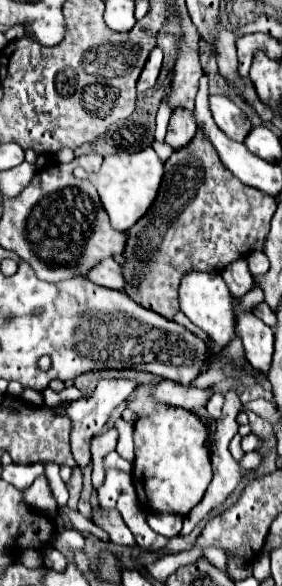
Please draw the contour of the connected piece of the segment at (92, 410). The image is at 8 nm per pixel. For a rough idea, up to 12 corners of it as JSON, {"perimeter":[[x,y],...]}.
{"perimeter":[[101,379],[89,399],[71,401],[71,451],[91,463],[91,439],[135,389],[129,379]]}

